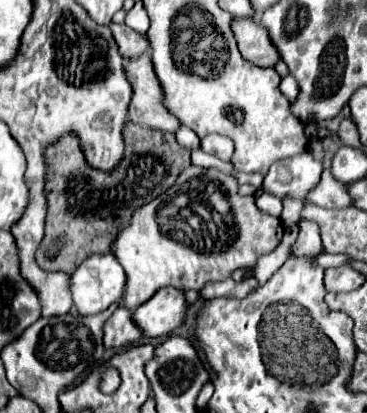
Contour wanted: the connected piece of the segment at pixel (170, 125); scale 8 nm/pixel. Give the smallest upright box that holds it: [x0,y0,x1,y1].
[126,54,180,134]

